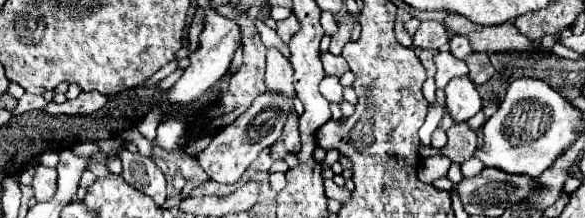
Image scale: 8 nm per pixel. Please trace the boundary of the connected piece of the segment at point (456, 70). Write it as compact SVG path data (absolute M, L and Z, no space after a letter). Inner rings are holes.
M448 51L438 53L438 55L434 57L434 63L436 63L436 69L438 69L438 71L436 71L436 77L434 77L438 89L444 89L450 79L462 77L462 75L468 73L466 63L460 61L460 59L456 59L456 57L454 57L452 53L448 53Z

